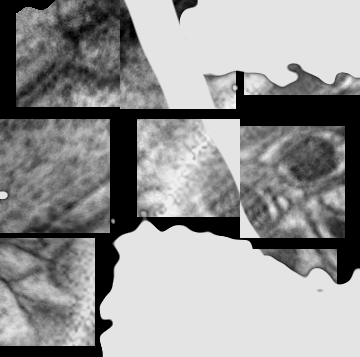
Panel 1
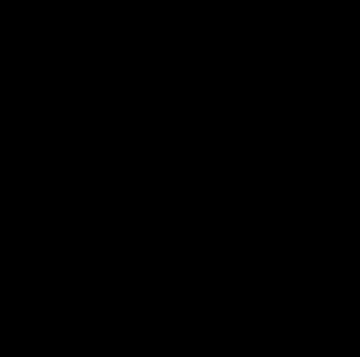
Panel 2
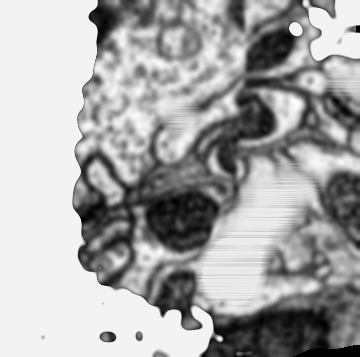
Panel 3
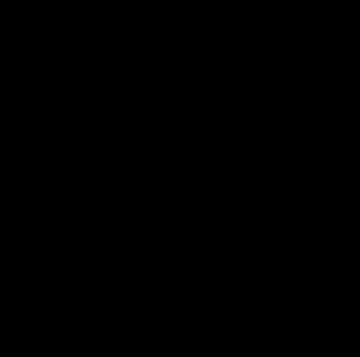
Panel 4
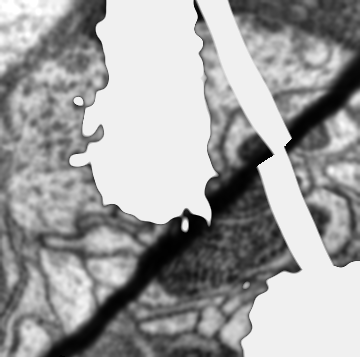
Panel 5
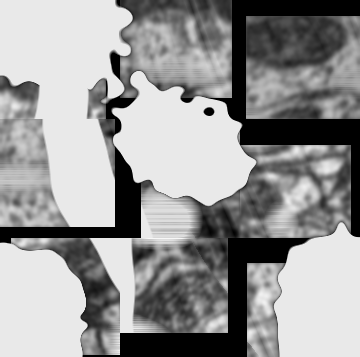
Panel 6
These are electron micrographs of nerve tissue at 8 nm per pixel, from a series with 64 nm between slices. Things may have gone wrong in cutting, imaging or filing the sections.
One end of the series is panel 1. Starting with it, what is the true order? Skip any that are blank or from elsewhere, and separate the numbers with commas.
1, 5, 6, 3

